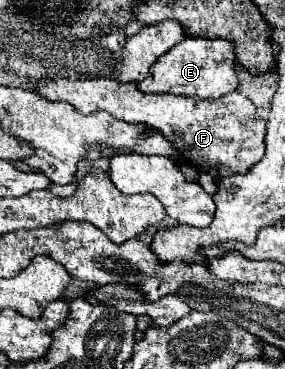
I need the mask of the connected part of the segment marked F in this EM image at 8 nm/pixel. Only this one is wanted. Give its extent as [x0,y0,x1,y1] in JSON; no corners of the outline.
[39,78,265,180]

